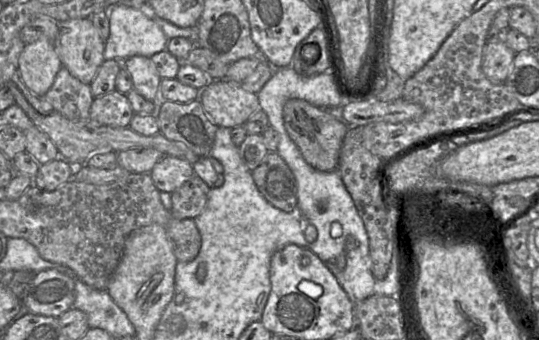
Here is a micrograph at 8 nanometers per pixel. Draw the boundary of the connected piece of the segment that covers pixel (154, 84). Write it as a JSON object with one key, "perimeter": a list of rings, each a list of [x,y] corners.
{"perimeter":[[[133,56],[125,61],[125,68],[132,77],[133,89],[147,100],[159,102],[160,84],[162,78],[151,58],[145,56]]]}

